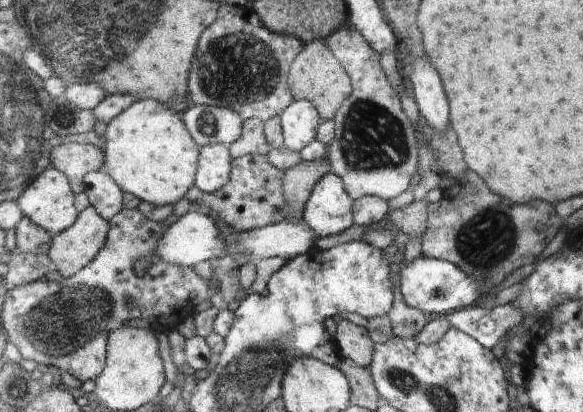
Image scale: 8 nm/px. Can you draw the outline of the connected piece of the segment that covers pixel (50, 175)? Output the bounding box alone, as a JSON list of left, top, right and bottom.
[18,164,80,236]

